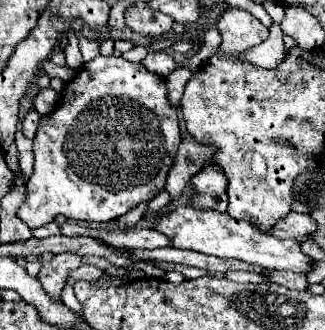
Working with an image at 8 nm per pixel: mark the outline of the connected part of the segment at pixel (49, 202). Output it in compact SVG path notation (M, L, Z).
M97 56L83 64L81 72L67 82L57 108L45 118L45 124L39 124L33 144L35 166L27 184L29 192L17 216L31 230L49 224L59 214L89 222L115 220L165 188L167 172L175 164L179 140L179 118L167 102L165 80L147 72L143 64L127 62L121 56Z

